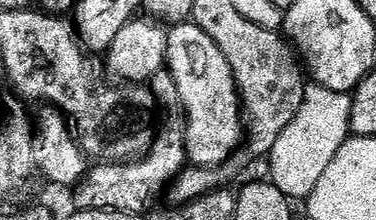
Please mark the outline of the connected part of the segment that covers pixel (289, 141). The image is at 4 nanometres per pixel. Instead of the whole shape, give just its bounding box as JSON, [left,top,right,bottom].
[268,83,350,201]

